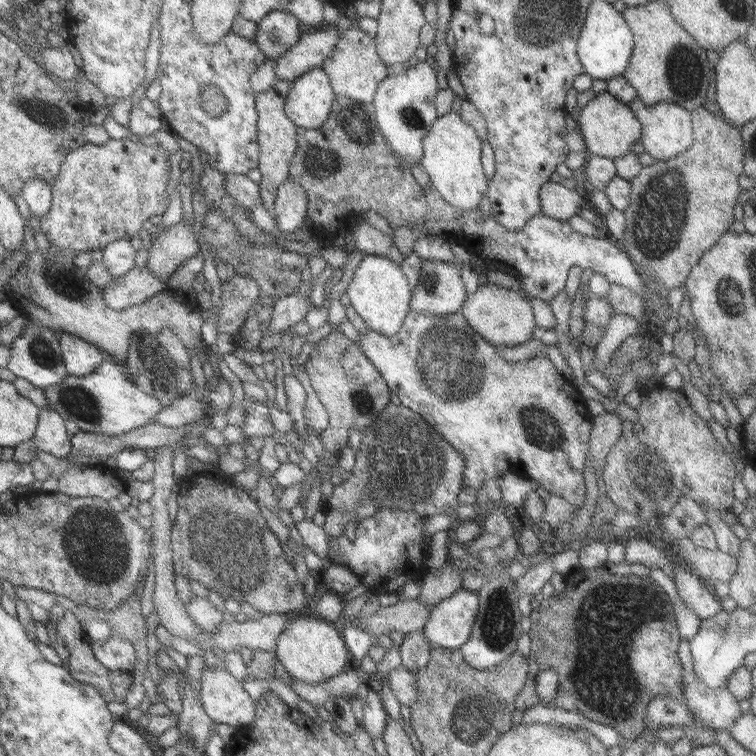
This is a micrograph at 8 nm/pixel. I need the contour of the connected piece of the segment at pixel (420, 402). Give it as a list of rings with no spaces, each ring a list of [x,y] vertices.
[[[460,311],[449,314],[449,316],[425,316],[425,314],[415,314],[408,312],[397,332],[393,336],[377,334],[368,330],[365,334],[357,333],[359,349],[365,358],[371,363],[371,366],[377,370],[379,376],[383,378],[391,396],[397,399],[397,404],[411,410],[411,412],[421,416],[459,456],[463,456],[463,477],[461,477],[461,489],[479,490],[483,480],[487,478],[497,478],[503,473],[513,473],[522,478],[529,478],[533,482],[539,483],[540,493],[543,496],[556,496],[580,508],[585,499],[585,486],[583,484],[583,462],[587,452],[587,442],[589,440],[591,428],[591,415],[585,409],[585,402],[576,392],[569,378],[564,377],[557,372],[553,363],[542,353],[536,353],[530,359],[518,361],[505,361],[497,354],[492,344],[485,342],[480,336],[477,336],[463,318]]]

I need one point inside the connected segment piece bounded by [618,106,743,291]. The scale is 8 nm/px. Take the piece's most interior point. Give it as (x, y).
(678, 207)

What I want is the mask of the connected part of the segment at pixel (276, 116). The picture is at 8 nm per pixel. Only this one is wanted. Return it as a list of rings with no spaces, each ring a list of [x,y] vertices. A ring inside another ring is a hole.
[[[277,79],[272,89],[263,93],[256,93],[256,109],[258,118],[258,140],[260,145],[259,171],[262,174],[260,180],[260,194],[263,207],[272,213],[276,209],[277,188],[289,178],[289,167],[296,151],[295,124],[284,114],[285,99],[291,88],[290,81]]]

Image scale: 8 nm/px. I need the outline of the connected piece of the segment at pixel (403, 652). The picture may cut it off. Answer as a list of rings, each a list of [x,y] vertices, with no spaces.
[[[409,632],[404,636],[398,650],[394,652],[401,657],[400,667],[416,674],[423,666],[427,666],[430,645],[425,639],[424,632]]]

